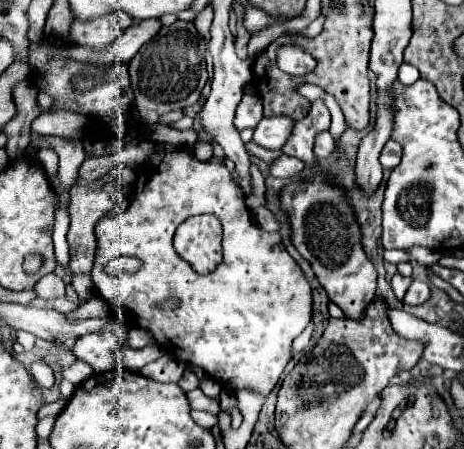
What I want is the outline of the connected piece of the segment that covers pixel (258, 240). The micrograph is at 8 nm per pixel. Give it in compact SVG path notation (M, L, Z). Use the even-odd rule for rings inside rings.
M157 146L155 154L139 168L139 176L137 176L135 190L137 190L137 192L135 192L133 200L129 202L129 206L127 206L121 214L117 214L117 216L113 216L113 218L111 218L111 216L103 216L103 218L97 222L97 226L95 226L97 256L95 256L95 266L93 266L93 270L91 270L91 278L93 278L93 282L95 282L95 286L97 286L99 294L101 294L101 298L107 300L107 302L113 302L113 304L119 304L119 306L129 308L131 314L135 316L137 326L145 328L145 330L155 338L155 342L163 348L163 352L173 354L173 358L177 358L177 360L181 360L181 362L185 362L185 364L203 368L205 374L209 374L209 378L217 380L217 382L221 382L221 384L229 382L235 392L239 392L239 390L243 390L243 388L251 388L251 390L255 390L255 392L267 396L267 394L273 390L273 386L277 384L277 380L279 380L283 368L285 368L287 362L291 360L291 342L293 342L293 340L307 328L307 324L311 322L311 286L309 286L309 282L305 280L305 276L303 276L301 268L297 266L297 262L287 254L285 246L281 244L281 236L279 236L277 232L267 232L267 230L259 228L259 226L253 222L251 212L249 212L249 208L245 206L245 196L241 194L241 188L233 182L229 170L227 170L225 166L221 166L221 164L209 164L209 162L199 162L199 160L195 160L195 156L191 154L189 148ZM199 214L215 214L215 216L221 220L221 224L223 224L223 262L221 262L221 266L217 268L217 272L211 272L211 274L207 274L207 276L195 274L193 268L191 268L185 260L181 260L181 258L175 254L175 250L173 250L173 234L175 234L177 226L179 226L183 220L187 220L189 216L199 216ZM117 256L135 256L135 258L141 260L141 268L139 268L137 272L133 272L133 274L121 274L121 276L111 276L111 274L107 274L107 272L105 272L107 262L111 262L111 260L117 258ZM169 296L175 296L175 298L181 300L181 306L177 308L177 312L175 312L175 314L151 314L151 306L155 306L161 298L169 298Z

